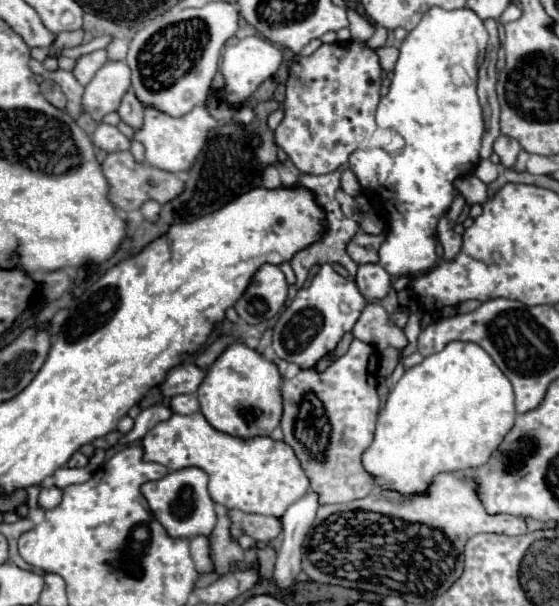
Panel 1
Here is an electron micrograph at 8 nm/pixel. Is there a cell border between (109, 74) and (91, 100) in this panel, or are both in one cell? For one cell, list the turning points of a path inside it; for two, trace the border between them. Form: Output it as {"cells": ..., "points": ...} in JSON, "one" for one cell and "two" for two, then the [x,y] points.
{"cells":"one","points":[[98,87]]}

